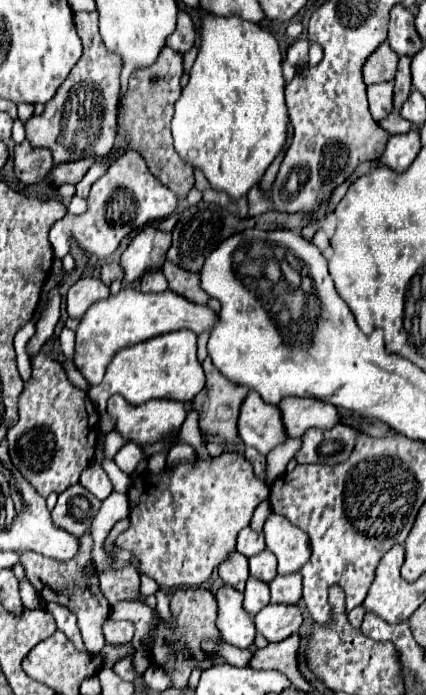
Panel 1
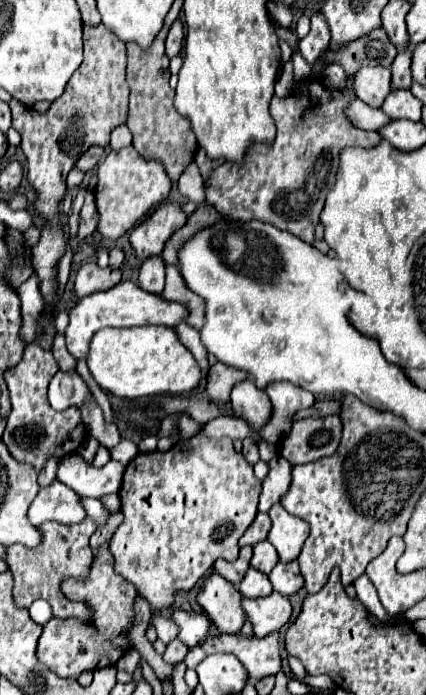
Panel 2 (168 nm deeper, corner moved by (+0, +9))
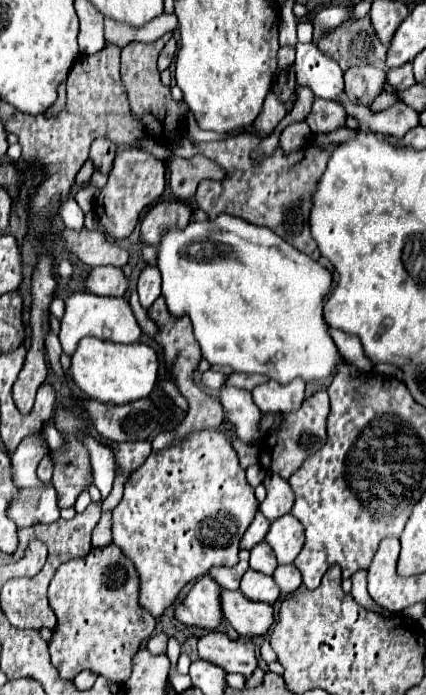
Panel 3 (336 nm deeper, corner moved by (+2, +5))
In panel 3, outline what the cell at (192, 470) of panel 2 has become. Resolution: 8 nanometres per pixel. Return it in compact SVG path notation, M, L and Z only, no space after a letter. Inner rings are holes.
M194 431L162 451L152 451L144 465L130 475L124 497L112 511L114 543L136 563L140 575L140 605L154 617L160 617L188 581L206 575L214 565L234 567L238 563L240 539L256 511L254 487L248 485L246 471L240 467L236 451L222 431Z

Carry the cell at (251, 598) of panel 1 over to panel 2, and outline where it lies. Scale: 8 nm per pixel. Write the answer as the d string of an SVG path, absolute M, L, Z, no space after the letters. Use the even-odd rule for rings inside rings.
M248 569L246 571L246 577L242 579L242 583L238 585L240 593L244 597L250 597L250 599L256 599L256 597L266 597L272 593L272 583L268 581L268 575L266 573L260 573L256 569Z

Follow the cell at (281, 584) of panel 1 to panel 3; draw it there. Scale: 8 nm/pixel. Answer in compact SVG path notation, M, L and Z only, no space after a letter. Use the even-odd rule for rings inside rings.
M290 563L290 565L280 565L276 571L274 571L274 581L276 585L280 587L282 595L290 595L294 593L296 589L300 589L302 585L302 575L300 571Z

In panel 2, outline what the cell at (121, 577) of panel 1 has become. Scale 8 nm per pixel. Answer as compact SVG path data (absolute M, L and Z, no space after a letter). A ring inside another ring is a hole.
M104 545L94 557L88 579L84 581L66 579L62 583L62 592L72 601L86 602L91 609L94 609L94 615L88 621L50 619L44 625L44 631L38 639L36 659L46 669L54 671L58 677L74 677L74 679L78 679L82 671L94 671L116 665L116 661L128 649L126 635L134 621L132 601L136 597L136 587L132 587L132 583L128 583L122 575L116 575L108 545Z

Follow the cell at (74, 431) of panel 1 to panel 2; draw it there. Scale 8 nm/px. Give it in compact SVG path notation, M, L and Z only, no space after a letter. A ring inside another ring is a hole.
M26 345L22 361L8 369L4 379L10 389L10 401L12 411L8 417L8 425L4 431L2 441L6 443L12 457L20 463L30 463L38 473L42 471L44 463L48 459L62 459L84 443L86 439L86 427L80 415L78 407L68 407L64 411L54 411L48 403L48 383L58 371L58 365L50 351L42 349L40 345Z

